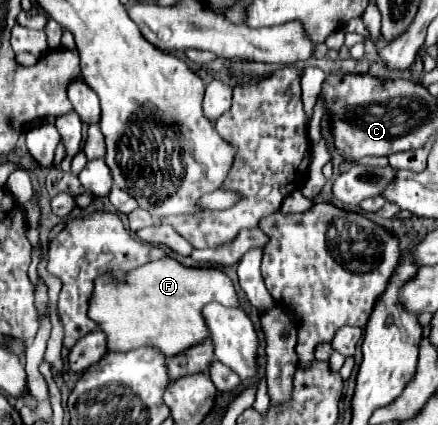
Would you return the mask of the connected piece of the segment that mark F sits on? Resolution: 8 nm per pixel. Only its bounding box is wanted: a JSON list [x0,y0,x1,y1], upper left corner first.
[89,258,239,356]

